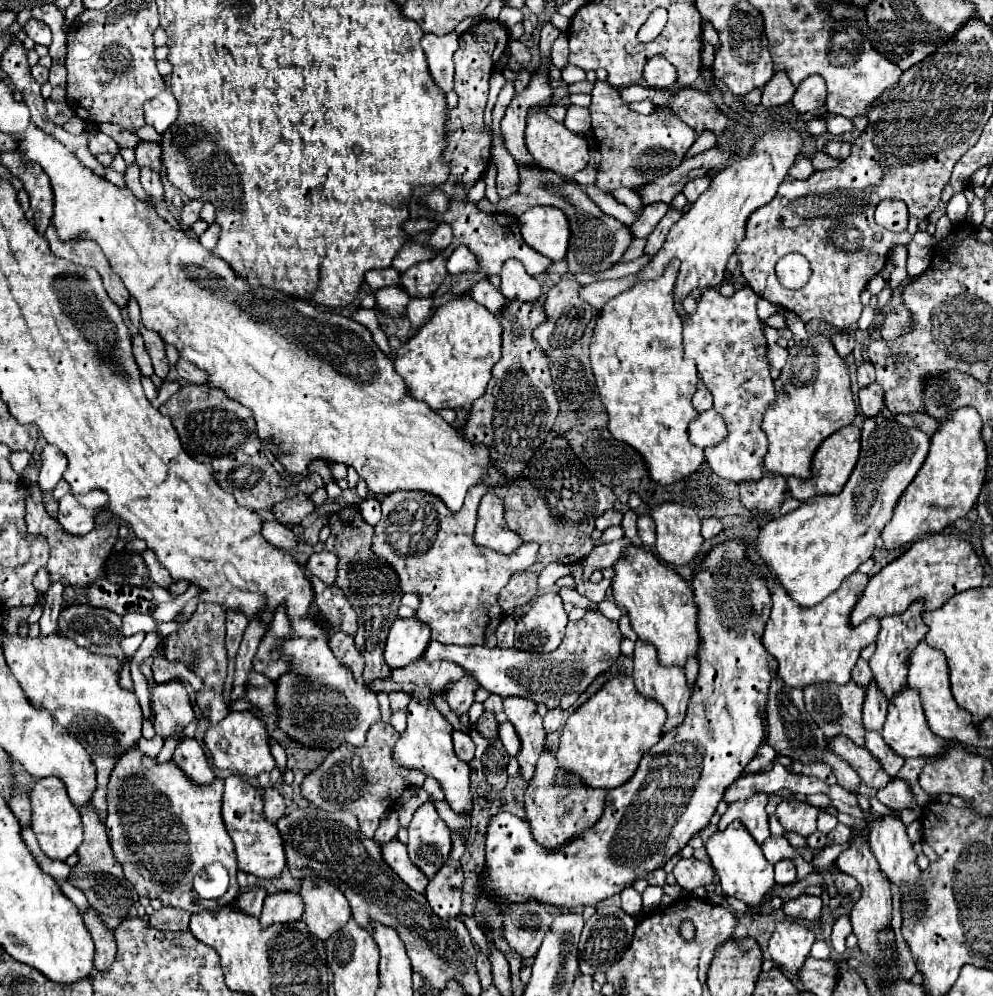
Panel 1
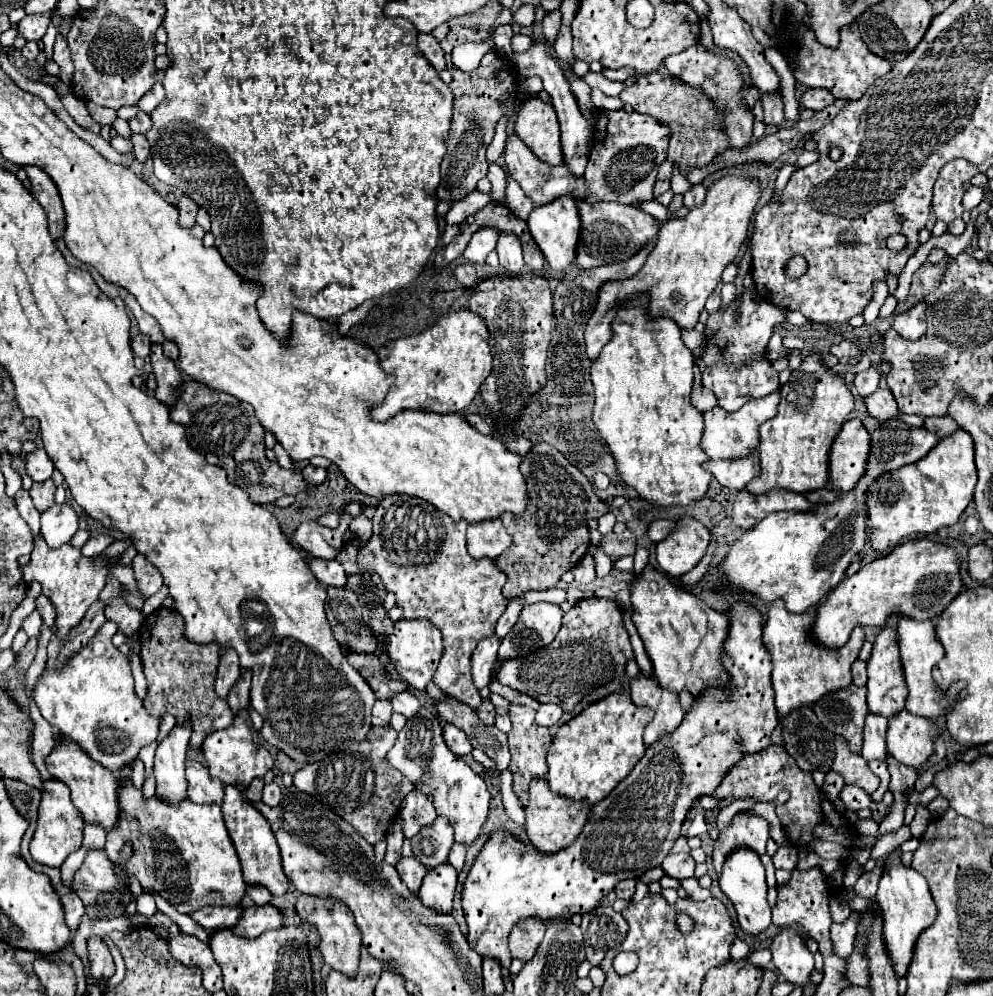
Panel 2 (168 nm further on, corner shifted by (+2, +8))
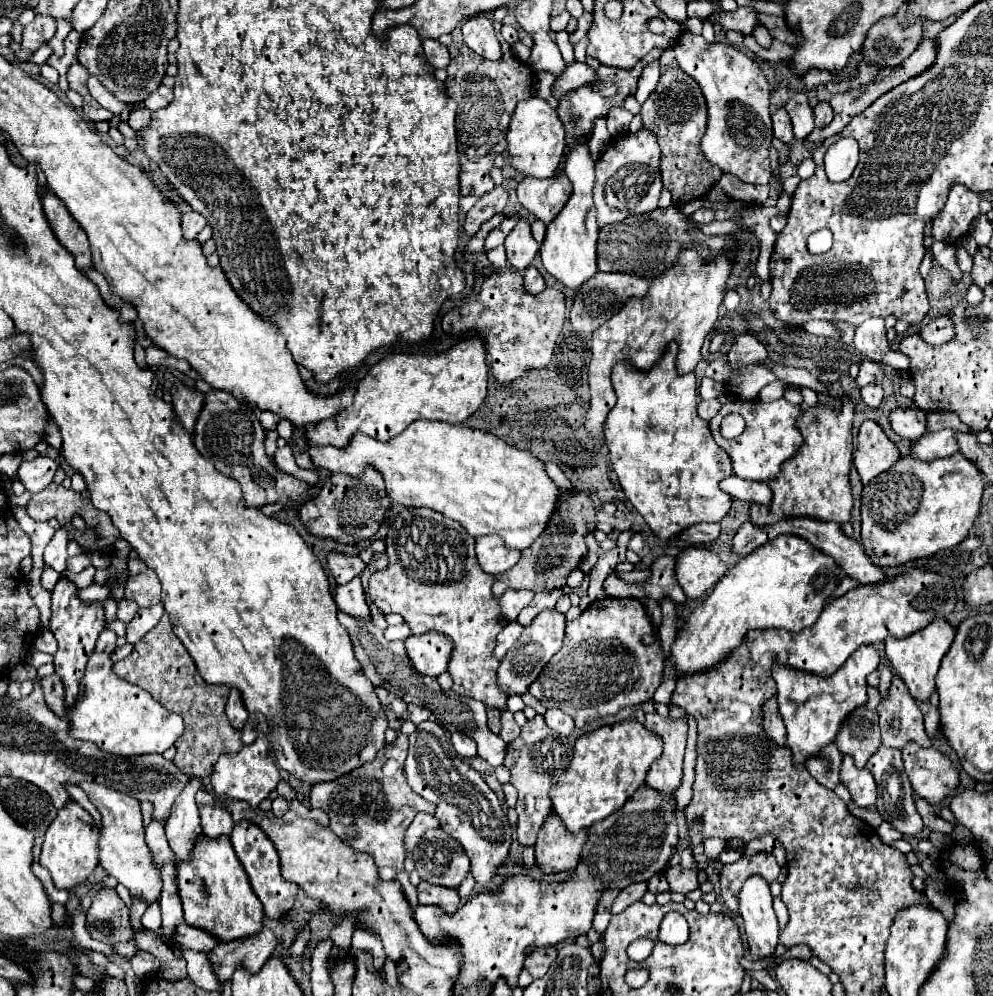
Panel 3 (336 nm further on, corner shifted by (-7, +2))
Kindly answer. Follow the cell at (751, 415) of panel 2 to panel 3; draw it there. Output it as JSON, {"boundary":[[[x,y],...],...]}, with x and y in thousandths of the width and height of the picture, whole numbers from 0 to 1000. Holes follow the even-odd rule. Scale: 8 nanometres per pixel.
{"boundary":[[[783,401],[779,405],[767,405],[767,403],[735,403],[731,407],[727,407],[727,411],[723,413],[723,417],[715,423],[715,433],[719,443],[733,453],[737,467],[739,467],[739,475],[747,481],[755,481],[755,483],[775,483],[779,481],[785,471],[788,465],[798,461],[802,457],[802,453],[808,449],[810,441],[806,437],[806,431],[802,427],[804,419],[806,419],[806,409],[794,405],[792,401]],[[735,415],[745,415],[751,419],[751,431],[747,437],[743,437],[741,441],[729,441],[725,437],[725,425],[731,417]]]}

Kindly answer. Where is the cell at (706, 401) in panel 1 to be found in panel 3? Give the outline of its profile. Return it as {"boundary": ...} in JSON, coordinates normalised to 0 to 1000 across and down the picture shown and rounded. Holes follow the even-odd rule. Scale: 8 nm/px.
{"boundary":[[[715,401],[715,403],[705,403],[703,405],[703,417],[709,423],[715,423],[723,413],[725,413],[725,403],[723,401]]]}

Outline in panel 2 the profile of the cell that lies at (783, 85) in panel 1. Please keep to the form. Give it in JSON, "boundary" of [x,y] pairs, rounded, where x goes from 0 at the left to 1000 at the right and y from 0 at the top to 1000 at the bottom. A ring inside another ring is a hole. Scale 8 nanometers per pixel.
{"boundary":[[[768,93],[766,101],[768,101],[768,111],[770,111],[768,121],[772,126],[784,128],[787,123],[791,123],[791,117],[789,117],[789,99],[787,99],[784,93]]]}

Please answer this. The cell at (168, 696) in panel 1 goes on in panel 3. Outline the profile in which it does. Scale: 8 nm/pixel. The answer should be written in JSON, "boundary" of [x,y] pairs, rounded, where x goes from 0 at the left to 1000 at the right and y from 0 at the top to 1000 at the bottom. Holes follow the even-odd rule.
{"boundary":[[[193,782],[185,794],[179,798],[179,802],[173,808],[173,816],[167,826],[167,840],[171,846],[171,852],[175,854],[179,864],[191,864],[195,846],[203,838],[201,830],[201,818],[195,804],[197,794],[203,790],[199,782]]]}

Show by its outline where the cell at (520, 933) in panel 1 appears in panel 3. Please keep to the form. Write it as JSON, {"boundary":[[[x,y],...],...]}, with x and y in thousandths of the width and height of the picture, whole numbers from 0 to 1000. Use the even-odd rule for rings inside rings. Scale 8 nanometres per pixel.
{"boundary":[[[546,951],[546,953],[540,953],[532,959],[532,963],[528,965],[528,973],[538,983],[544,983],[550,979],[550,975],[554,973],[558,963],[560,963],[560,951]]]}

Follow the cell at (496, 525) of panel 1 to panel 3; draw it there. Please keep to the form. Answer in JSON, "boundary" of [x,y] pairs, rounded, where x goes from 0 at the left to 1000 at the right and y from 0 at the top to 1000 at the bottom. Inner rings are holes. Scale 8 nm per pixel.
{"boundary":[[[487,537],[479,541],[479,557],[483,569],[493,577],[504,577],[516,571],[524,561],[524,553],[512,551],[499,537]]]}

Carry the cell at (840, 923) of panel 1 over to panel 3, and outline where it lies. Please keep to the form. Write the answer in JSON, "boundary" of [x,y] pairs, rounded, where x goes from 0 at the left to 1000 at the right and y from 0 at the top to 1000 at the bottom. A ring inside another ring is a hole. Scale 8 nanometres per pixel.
{"boundary":[[[922,802],[922,812],[924,816],[928,818],[931,822],[931,828],[937,832],[937,834],[945,834],[945,836],[951,836],[951,838],[957,838],[961,828],[957,828],[955,824],[951,824],[943,814],[941,810],[935,810],[935,806],[931,806],[931,802]]]}

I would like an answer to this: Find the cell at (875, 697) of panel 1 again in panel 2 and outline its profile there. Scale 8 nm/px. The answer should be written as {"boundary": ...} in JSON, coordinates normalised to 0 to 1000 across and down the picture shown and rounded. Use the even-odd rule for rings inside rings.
{"boundary":[[[875,716],[871,720],[871,734],[869,734],[869,754],[867,758],[875,762],[891,762],[893,750],[891,750],[891,734],[893,734],[893,722],[885,716]]]}

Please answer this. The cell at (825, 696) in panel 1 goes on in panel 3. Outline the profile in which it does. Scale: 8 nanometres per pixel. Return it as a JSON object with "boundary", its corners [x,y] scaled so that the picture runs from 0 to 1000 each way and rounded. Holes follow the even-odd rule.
{"boundary":[[[876,692],[874,696],[876,696],[874,706],[862,712],[860,718],[854,718],[846,734],[846,740],[842,740],[844,754],[856,758],[860,762],[860,768],[866,772],[886,750],[886,730],[882,710],[888,704],[888,700],[884,698],[884,692]]]}

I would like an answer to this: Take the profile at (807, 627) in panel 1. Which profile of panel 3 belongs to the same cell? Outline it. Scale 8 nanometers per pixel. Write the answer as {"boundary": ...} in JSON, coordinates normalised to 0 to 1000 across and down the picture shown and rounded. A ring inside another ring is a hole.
{"boundary":[[[866,650],[836,680],[822,680],[818,676],[802,674],[796,670],[779,670],[779,684],[783,690],[781,702],[783,702],[783,712],[790,722],[792,734],[794,734],[794,744],[792,748],[798,754],[798,764],[812,766],[816,760],[822,760],[830,750],[840,746],[842,738],[846,736],[846,730],[850,722],[862,712],[868,710],[874,700],[872,700],[872,680],[882,674],[886,668],[886,658],[880,650]]]}

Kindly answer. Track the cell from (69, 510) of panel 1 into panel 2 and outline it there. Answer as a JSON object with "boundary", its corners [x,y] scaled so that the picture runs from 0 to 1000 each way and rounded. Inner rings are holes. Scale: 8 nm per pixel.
{"boundary":[[[69,505],[63,507],[53,507],[45,515],[41,515],[41,535],[53,551],[69,545],[69,541],[78,535],[80,531],[80,517]]]}

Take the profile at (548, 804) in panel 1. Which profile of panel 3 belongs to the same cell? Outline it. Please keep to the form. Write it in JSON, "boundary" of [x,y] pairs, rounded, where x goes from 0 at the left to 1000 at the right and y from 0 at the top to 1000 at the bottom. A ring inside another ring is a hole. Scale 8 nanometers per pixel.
{"boundary":[[[556,816],[548,824],[548,830],[544,832],[538,850],[540,868],[546,872],[546,877],[576,874],[584,866],[584,856],[590,846],[590,840],[590,834],[572,838],[572,834],[568,834],[568,828],[564,826],[564,820]]]}

